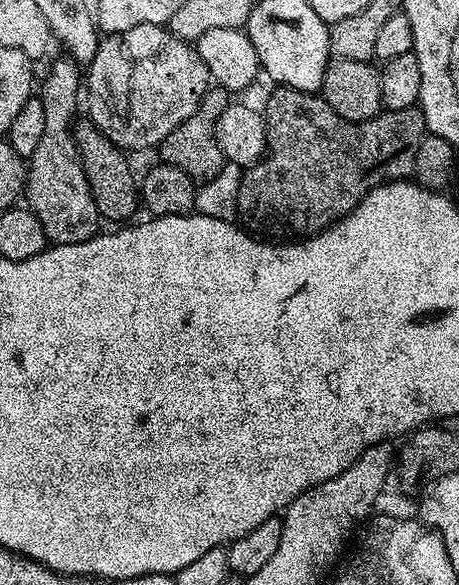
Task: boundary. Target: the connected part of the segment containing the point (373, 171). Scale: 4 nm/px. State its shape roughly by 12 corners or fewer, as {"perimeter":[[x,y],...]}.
{"perimeter":[[276,86],[237,210],[316,236],[413,175],[419,107],[350,122]]}

